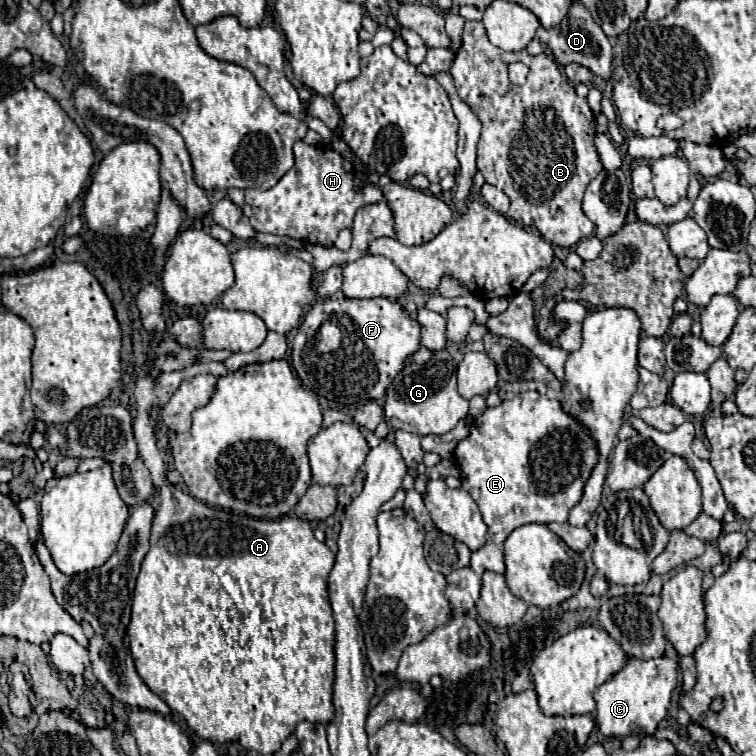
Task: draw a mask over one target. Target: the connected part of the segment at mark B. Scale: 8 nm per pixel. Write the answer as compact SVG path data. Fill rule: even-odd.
M465 22L461 48L455 54L451 76L455 80L455 88L459 98L473 110L473 114L481 120L481 138L477 144L477 168L485 176L487 184L503 190L511 206L507 210L507 218L515 220L523 226L535 226L541 236L563 248L573 248L579 240L593 236L595 224L583 214L581 200L587 184L603 170L599 154L595 150L595 116L587 104L587 98L575 94L573 84L563 76L559 66L553 62L549 54L529 56L527 50L521 52L505 52L497 50L485 38L483 22ZM509 62L523 62L529 66L527 82L523 86L513 86L507 76Z

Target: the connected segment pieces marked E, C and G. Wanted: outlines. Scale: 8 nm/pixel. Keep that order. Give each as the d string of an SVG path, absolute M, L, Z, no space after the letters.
M529 390L529 392L521 392L517 394L513 400L503 400L499 406L495 408L487 408L483 412L483 416L479 416L473 424L471 424L471 430L469 430L469 436L465 440L459 442L459 446L455 448L455 460L461 468L461 474L463 474L463 480L461 480L461 490L469 492L471 498L477 502L479 510L481 510L481 516L483 516L483 522L487 524L487 536L489 540L493 540L495 544L503 544L505 538L519 526L523 524L529 524L529 522L537 522L537 524L551 524L551 522L567 522L567 516L571 512L571 508L581 500L581 490L583 490L583 484L585 484L585 478L589 478L593 466L597 464L597 448L595 448L595 442L591 438L591 434L579 424L579 422L573 422L573 418L569 418L569 414L565 414L565 410L561 410L561 402L559 400L549 400L547 396L535 392L535 390Z
M663 656L641 662L629 658L627 664L605 684L601 684L593 698L597 702L597 726L603 736L649 736L657 730L657 724L665 718L671 704L671 694L677 686L677 664Z
M447 350L433 352L427 364L409 364L387 388L385 420L393 430L405 430L419 436L445 434L469 412L469 402L457 392L457 366Z

